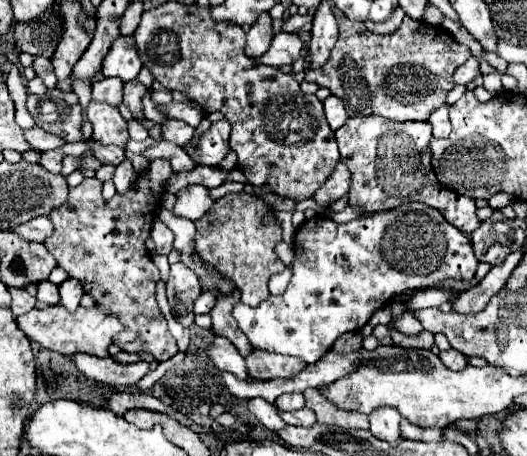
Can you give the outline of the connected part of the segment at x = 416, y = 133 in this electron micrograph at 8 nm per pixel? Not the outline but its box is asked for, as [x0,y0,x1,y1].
[336,117,493,235]

